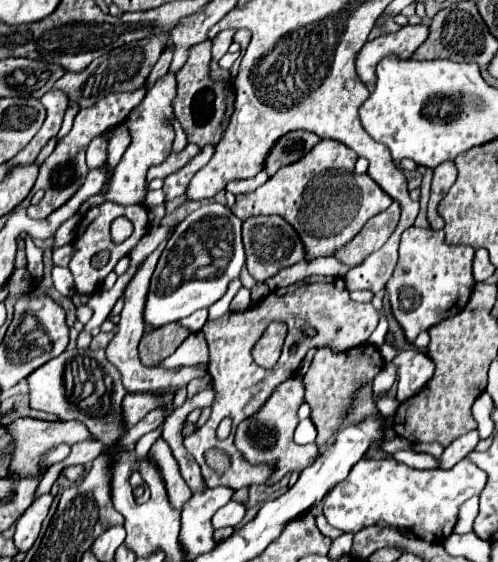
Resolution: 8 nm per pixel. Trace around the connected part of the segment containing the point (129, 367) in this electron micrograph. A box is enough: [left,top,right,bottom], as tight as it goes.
[106,240,206,392]

